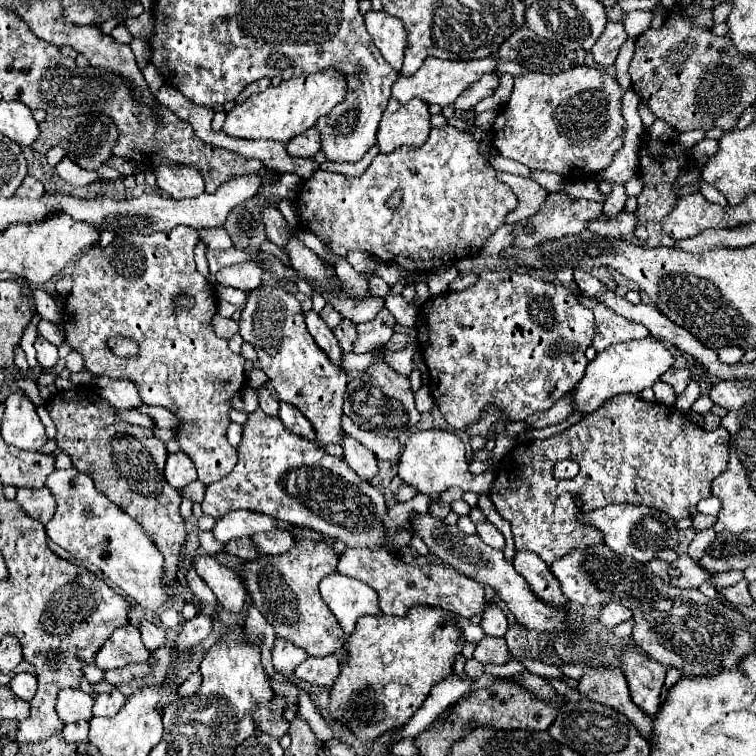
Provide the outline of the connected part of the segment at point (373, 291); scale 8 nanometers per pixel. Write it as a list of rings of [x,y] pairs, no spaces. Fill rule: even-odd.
[[[372,278],[369,280],[369,293],[371,296],[386,296],[390,290],[390,286],[382,280],[382,278]]]

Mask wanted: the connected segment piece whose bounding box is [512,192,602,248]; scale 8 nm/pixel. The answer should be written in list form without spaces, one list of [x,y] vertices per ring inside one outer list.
[[[566,192],[550,194],[550,198],[546,198],[546,202],[542,204],[542,210],[538,210],[538,214],[526,218],[526,222],[514,224],[514,230],[512,230],[514,246],[516,248],[534,248],[548,240],[558,240],[568,234],[578,234],[586,228],[588,220],[592,220],[600,214],[602,214],[600,202],[592,202],[592,200],[584,200],[584,198],[570,198]]]

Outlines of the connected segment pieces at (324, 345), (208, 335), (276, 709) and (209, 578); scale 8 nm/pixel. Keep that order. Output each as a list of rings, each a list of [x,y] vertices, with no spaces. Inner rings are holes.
[[[312,310],[306,312],[304,318],[306,318],[308,332],[310,332],[312,338],[316,340],[316,344],[330,356],[330,360],[332,360],[336,366],[340,366],[340,354],[342,354],[342,350],[340,350],[340,346],[338,346],[336,336],[334,336],[332,330],[328,328],[328,324],[318,316],[318,312],[312,312]]]
[[[176,226],[170,232],[158,234],[124,234],[116,236],[108,246],[92,246],[82,254],[72,270],[74,286],[66,296],[62,326],[66,342],[72,350],[80,352],[84,366],[92,374],[108,378],[126,378],[138,388],[140,400],[150,406],[164,406],[180,420],[176,428],[176,442],[180,450],[188,454],[198,470],[198,478],[208,486],[228,476],[236,464],[236,450],[226,440],[226,428],[230,424],[232,400],[246,386],[244,358],[228,348],[224,338],[216,338],[212,328],[212,316],[216,312],[216,296],[208,280],[196,270],[194,246],[198,244],[198,232],[190,226]],[[188,294],[196,300],[192,310],[174,310],[172,298]],[[110,338],[130,338],[138,344],[140,354],[122,358],[108,346]]]
[[[276,696],[270,706],[258,706],[254,710],[254,720],[258,724],[258,730],[272,734],[274,738],[280,738],[288,732],[288,722],[282,718],[284,710],[284,700]]]
[[[208,554],[194,556],[194,568],[196,568],[198,576],[212,588],[220,606],[224,606],[230,612],[242,610],[246,590],[242,586],[242,580],[236,576],[236,572],[232,568],[220,564],[216,558],[212,558]]]

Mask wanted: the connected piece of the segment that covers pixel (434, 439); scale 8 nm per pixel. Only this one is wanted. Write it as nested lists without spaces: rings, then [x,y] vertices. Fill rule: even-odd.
[[[418,430],[410,436],[410,440],[404,446],[404,452],[398,462],[398,476],[418,488],[422,494],[430,494],[432,502],[438,502],[440,494],[452,486],[460,486],[464,490],[476,492],[476,494],[488,494],[490,484],[494,480],[494,470],[486,470],[478,476],[468,472],[468,462],[464,458],[464,442],[452,432],[452,430]]]

